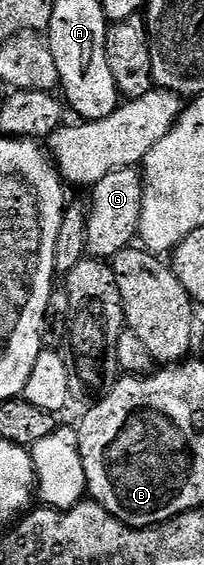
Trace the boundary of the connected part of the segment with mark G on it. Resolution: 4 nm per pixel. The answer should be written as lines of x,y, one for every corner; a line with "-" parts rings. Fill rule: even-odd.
120,168
92,185
88,215
87,253
108,261
134,243
141,225
142,186
144,179
138,169

